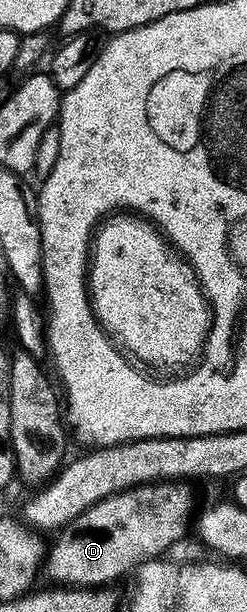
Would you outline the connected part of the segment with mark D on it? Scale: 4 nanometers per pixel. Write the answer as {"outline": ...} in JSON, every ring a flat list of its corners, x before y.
{"outline":[[187,481,146,483,143,487,134,487,97,501,54,536,55,544,50,544,45,560,45,575,55,585,99,589,104,585,111,585,114,579,119,579,122,575,130,576,150,559,166,556,166,551,186,533,187,526,190,523,192,526,191,487,192,484]]}

